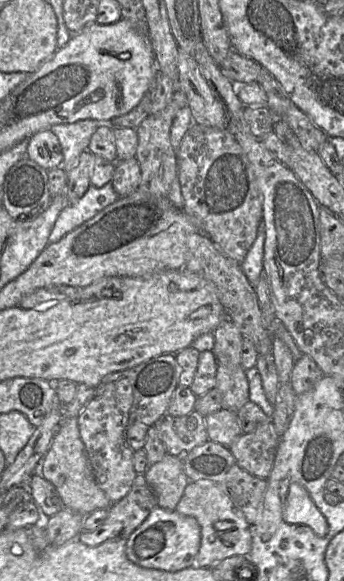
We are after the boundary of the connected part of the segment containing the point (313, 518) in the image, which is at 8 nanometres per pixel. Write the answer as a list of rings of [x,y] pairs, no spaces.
[[[292,483],[288,490],[288,513],[293,519],[290,523],[308,525],[318,536],[327,534],[328,524],[318,511],[307,490],[297,483]]]

